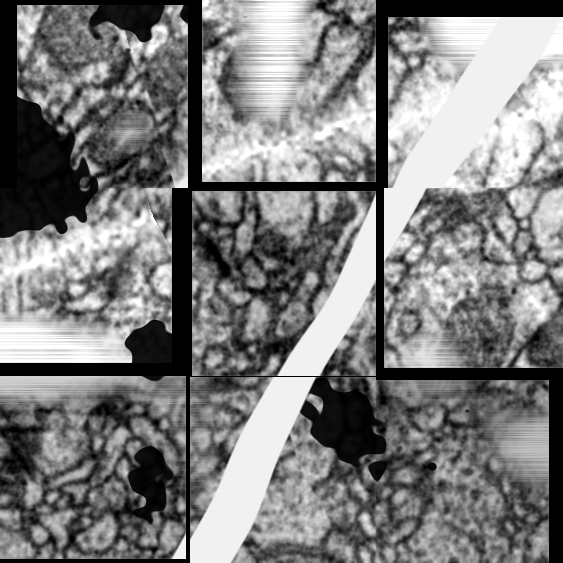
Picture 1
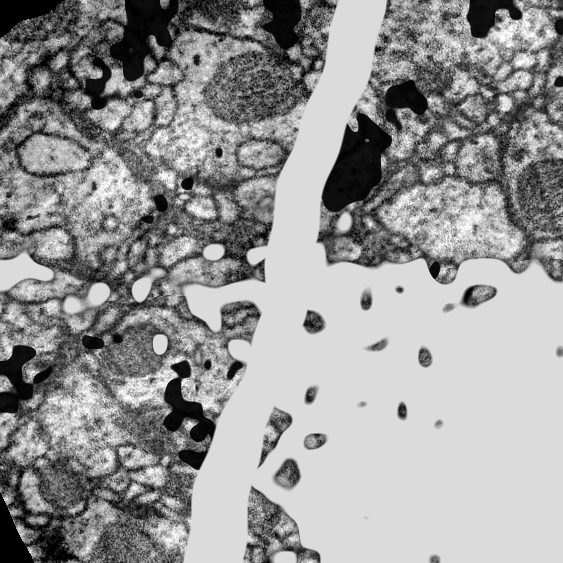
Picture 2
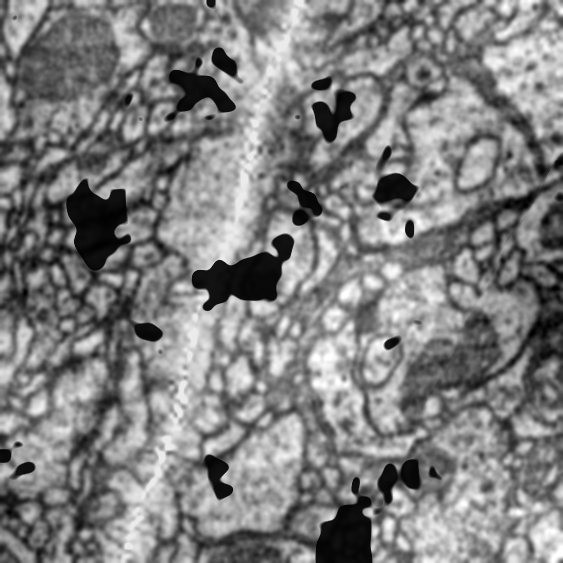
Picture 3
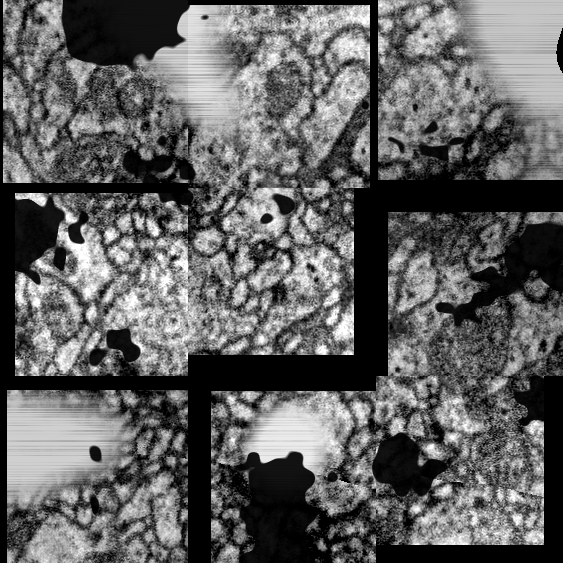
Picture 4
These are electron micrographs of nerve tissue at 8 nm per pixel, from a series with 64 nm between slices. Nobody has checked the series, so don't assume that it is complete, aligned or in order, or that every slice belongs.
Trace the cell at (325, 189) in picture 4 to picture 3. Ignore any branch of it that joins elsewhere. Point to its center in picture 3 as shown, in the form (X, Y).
(328, 253)

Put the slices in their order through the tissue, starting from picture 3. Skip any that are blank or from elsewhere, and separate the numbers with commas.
3, 2, 1, 4

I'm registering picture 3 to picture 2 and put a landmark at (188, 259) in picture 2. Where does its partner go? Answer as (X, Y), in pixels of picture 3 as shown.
(315, 250)

